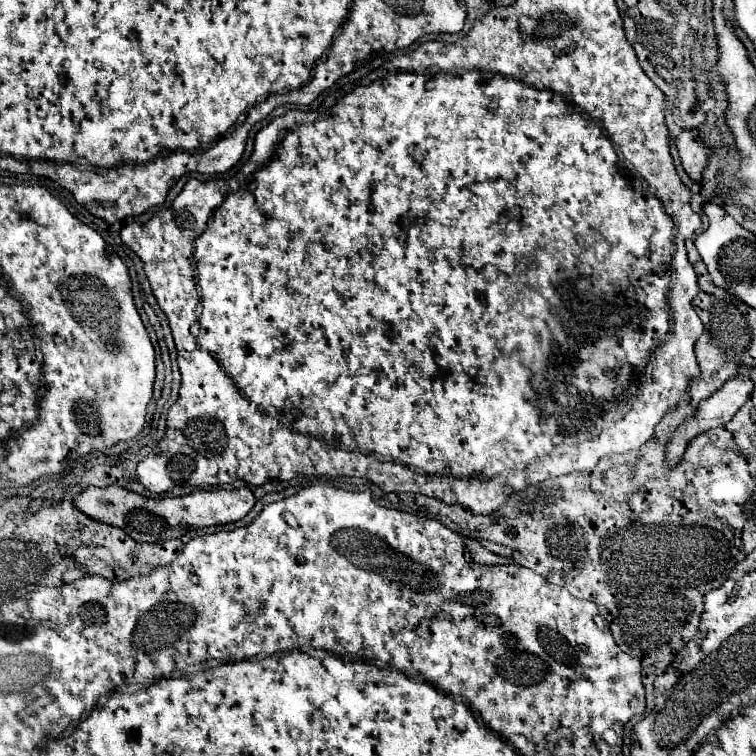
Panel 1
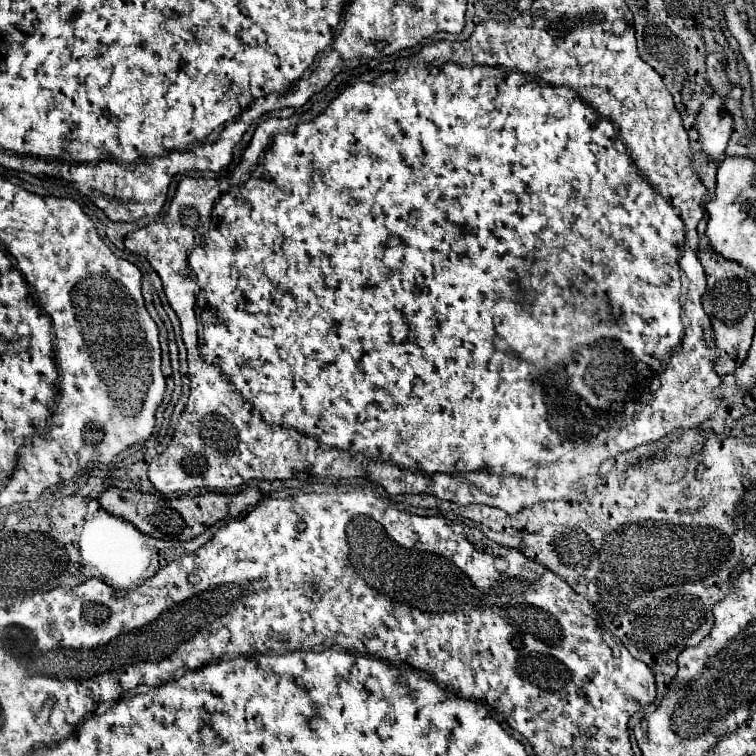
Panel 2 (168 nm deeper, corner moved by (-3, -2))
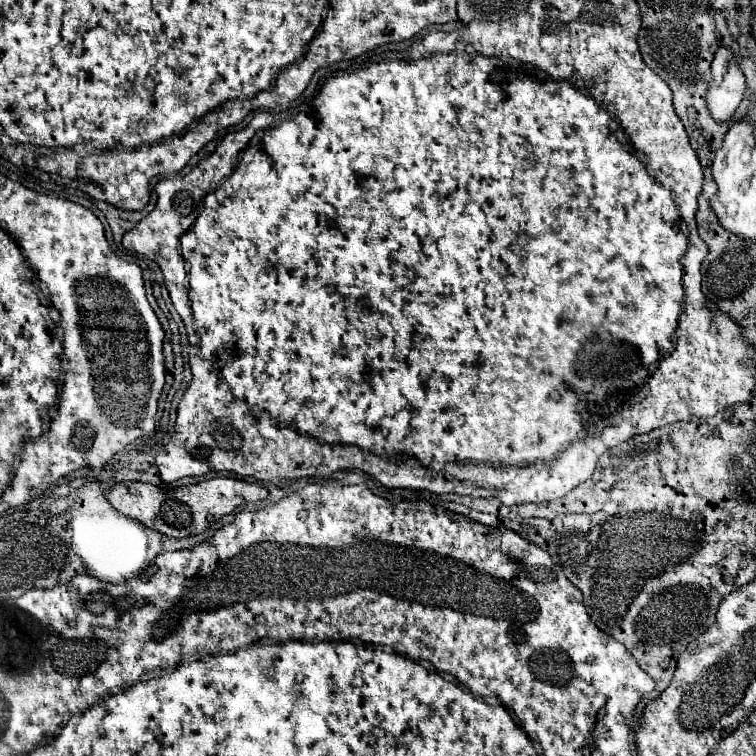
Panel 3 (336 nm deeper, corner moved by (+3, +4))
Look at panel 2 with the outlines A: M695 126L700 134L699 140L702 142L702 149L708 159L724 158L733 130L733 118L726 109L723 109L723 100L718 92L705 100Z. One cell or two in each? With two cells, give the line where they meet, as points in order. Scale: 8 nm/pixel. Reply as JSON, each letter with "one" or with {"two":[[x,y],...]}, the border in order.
{"A":"one"}

